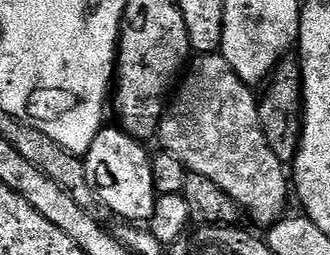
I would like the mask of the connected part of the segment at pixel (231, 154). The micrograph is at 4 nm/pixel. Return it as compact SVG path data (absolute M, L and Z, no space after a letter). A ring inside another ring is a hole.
M223 54L197 55L187 65L168 107L164 109L158 140L164 143L163 151L180 160L188 172L202 174L210 178L210 182L222 186L247 219L249 216L256 224L271 226L285 215L288 196L290 200L290 176L284 173L287 172L286 165L280 161L278 154L274 154L274 150L270 150L266 134L262 134L262 126L258 122L258 96L252 92L255 91L238 78Z

